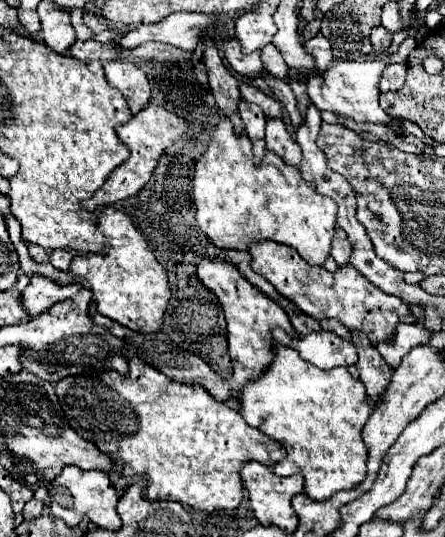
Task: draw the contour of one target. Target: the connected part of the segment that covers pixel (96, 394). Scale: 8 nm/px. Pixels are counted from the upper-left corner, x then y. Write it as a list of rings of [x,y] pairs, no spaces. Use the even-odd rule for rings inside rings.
[[[140,357],[130,359],[128,377],[122,377],[116,371],[106,371],[98,377],[72,375],[58,381],[56,395],[68,425],[82,439],[96,443],[102,453],[120,457],[124,461],[126,477],[142,475],[148,479],[146,497],[152,501],[180,501],[182,505],[208,513],[236,509],[244,499],[240,481],[242,465],[246,461],[258,461],[272,467],[286,457],[278,441],[250,427],[238,411],[230,409],[226,403],[218,403],[204,387],[170,381],[164,373],[150,367]]]

